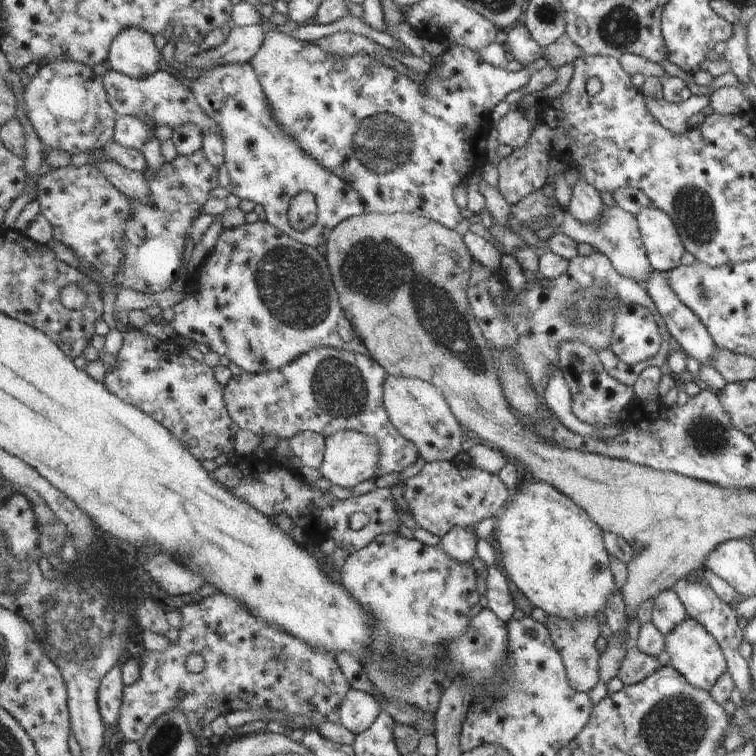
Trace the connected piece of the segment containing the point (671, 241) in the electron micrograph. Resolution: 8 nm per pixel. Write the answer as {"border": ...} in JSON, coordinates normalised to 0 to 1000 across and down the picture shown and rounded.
{"border":[[[866,272],[845,278],[841,299],[860,354],[874,362],[898,353],[906,331],[890,294]]]}

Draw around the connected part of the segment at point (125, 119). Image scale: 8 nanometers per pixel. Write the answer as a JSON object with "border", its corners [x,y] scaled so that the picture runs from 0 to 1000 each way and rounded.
{"border":[[[157,152],[151,185],[168,196],[184,198],[192,188],[205,183],[204,173],[205,169],[200,169],[200,164],[184,153]]]}

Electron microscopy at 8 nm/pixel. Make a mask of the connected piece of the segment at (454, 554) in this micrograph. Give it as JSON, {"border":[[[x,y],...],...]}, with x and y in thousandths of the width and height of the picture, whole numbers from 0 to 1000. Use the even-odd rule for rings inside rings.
{"border":[[[599,698],[581,714],[577,724],[594,733],[599,741],[623,747],[626,738],[632,737],[632,714],[626,698]]]}

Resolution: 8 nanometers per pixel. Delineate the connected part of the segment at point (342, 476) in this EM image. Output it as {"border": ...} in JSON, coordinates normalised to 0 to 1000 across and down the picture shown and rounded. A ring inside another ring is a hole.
{"border":[[[456,569],[456,571],[446,571],[446,574],[435,577],[431,579],[431,585],[429,611],[422,619],[422,626],[438,642],[467,647],[483,635],[496,635],[500,631],[501,593],[491,577],[467,569]]]}

